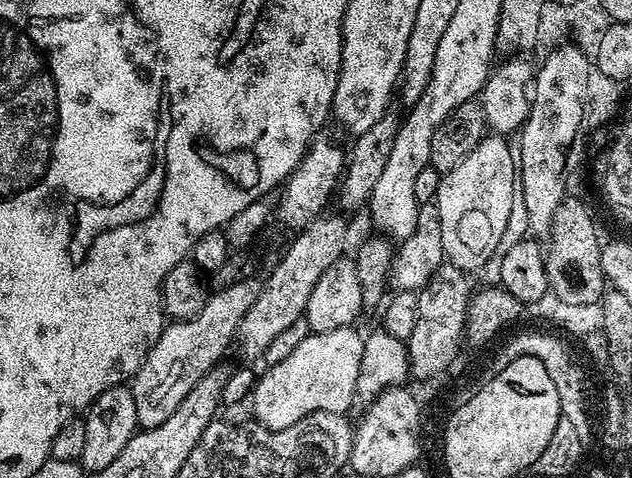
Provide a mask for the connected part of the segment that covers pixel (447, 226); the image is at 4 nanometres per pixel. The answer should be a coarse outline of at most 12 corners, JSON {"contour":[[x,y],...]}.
{"contour":[[499,134],[439,181],[443,255],[485,267],[517,204]]}

